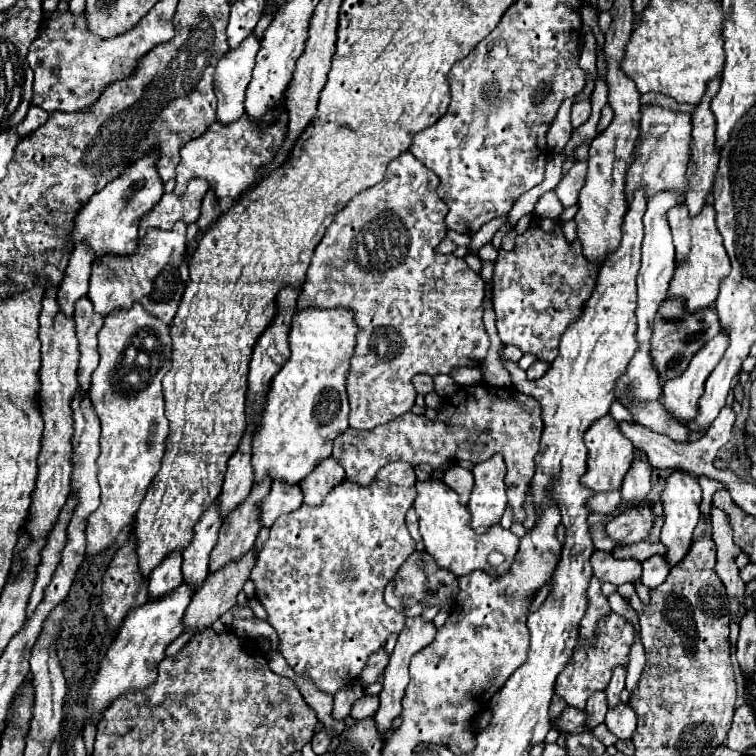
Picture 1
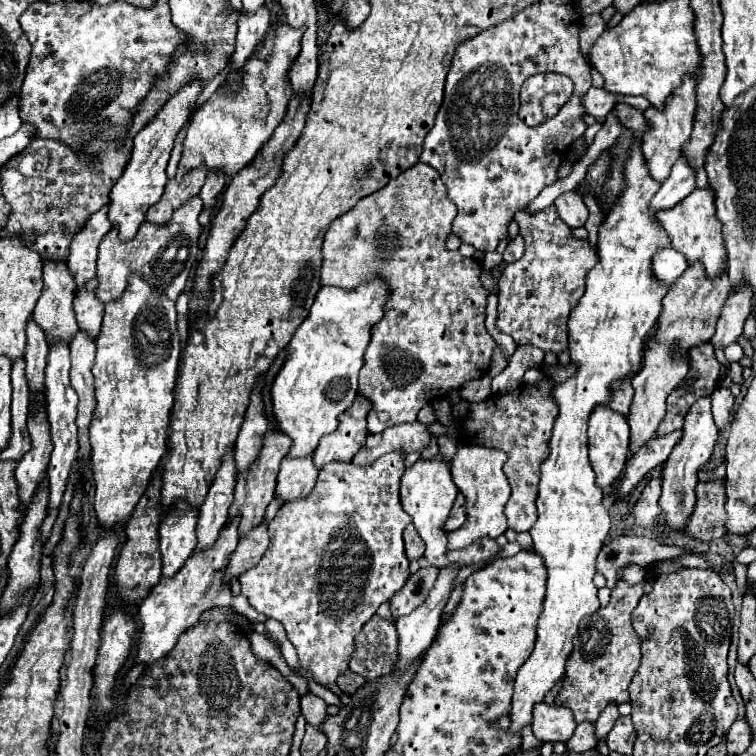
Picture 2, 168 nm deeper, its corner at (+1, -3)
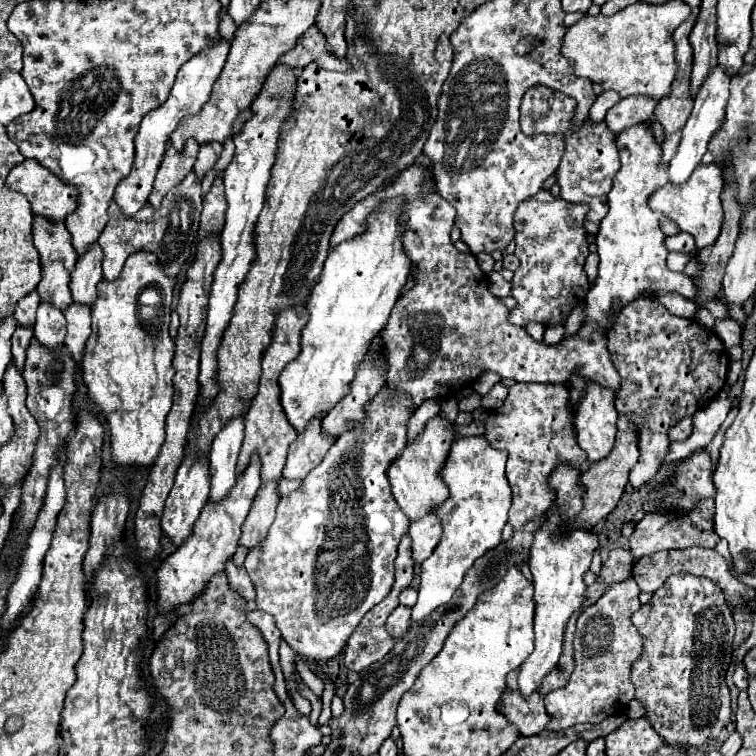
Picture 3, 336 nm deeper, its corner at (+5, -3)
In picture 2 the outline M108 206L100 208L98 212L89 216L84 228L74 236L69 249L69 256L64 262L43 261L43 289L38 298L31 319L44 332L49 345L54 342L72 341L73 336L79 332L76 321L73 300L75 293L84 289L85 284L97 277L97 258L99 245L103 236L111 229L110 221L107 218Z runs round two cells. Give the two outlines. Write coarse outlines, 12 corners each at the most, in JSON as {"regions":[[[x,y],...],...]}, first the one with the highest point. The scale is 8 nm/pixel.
{"regions":[[[108,206],[89,216],[66,259],[75,293],[97,277]],[[43,261],[31,319],[49,345],[79,332],[66,262]]]}

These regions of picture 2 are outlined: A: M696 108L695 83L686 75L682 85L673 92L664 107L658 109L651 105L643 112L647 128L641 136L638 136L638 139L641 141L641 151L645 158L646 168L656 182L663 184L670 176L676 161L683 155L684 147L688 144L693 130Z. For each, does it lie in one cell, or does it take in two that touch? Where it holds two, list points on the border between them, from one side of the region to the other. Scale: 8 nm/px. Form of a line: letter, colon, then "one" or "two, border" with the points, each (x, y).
A: one

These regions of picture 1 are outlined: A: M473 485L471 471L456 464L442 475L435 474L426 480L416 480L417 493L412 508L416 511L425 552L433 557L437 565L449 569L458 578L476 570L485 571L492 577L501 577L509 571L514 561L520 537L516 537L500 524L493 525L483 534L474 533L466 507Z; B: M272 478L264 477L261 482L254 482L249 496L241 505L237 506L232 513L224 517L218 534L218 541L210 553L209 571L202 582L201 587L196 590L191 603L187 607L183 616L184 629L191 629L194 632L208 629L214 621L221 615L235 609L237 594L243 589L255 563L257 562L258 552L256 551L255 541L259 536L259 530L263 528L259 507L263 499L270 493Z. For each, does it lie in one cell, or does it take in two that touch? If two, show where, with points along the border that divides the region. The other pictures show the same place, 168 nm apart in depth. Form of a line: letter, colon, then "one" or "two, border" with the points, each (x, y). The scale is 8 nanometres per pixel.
A: two, border (441, 475), (441, 479), (456, 494), (458, 501), (465, 506)
B: two, border (254, 546), (236, 560), (231, 560), (210, 572)

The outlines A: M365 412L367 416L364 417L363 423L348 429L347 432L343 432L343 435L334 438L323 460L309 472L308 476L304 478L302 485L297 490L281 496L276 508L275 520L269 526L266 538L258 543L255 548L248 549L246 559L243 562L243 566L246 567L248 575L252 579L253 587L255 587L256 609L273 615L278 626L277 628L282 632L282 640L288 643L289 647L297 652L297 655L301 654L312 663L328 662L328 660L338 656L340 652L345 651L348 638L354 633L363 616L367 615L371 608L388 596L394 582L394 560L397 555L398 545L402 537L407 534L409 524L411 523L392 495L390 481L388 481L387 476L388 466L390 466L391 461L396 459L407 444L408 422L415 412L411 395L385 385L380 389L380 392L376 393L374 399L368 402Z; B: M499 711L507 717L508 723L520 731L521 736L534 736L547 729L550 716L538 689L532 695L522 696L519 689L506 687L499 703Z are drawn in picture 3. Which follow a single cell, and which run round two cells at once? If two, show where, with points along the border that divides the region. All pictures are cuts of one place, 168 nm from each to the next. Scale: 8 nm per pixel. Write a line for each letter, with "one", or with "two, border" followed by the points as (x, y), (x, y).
A: one
B: one

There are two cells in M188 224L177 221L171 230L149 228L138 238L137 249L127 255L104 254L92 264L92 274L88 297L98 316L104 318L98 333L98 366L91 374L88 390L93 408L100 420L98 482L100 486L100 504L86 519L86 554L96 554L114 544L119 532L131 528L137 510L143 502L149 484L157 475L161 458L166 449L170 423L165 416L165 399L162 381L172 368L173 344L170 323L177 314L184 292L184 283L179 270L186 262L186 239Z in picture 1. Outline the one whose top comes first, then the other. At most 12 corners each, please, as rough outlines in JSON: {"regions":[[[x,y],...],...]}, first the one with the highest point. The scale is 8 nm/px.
{"regions":[[[188,224],[149,228],[92,264],[98,316],[141,303],[172,323]],[[141,303],[98,333],[100,504],[86,554],[131,528],[166,449],[170,324]]]}

